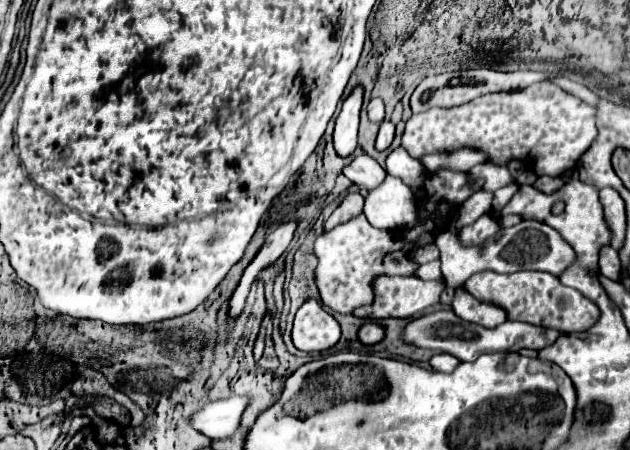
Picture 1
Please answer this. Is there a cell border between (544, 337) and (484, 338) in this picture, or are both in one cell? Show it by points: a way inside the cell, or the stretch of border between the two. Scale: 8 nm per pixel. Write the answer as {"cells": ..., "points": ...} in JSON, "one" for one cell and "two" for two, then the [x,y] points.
{"cells":"one","points":[[531,330]]}

